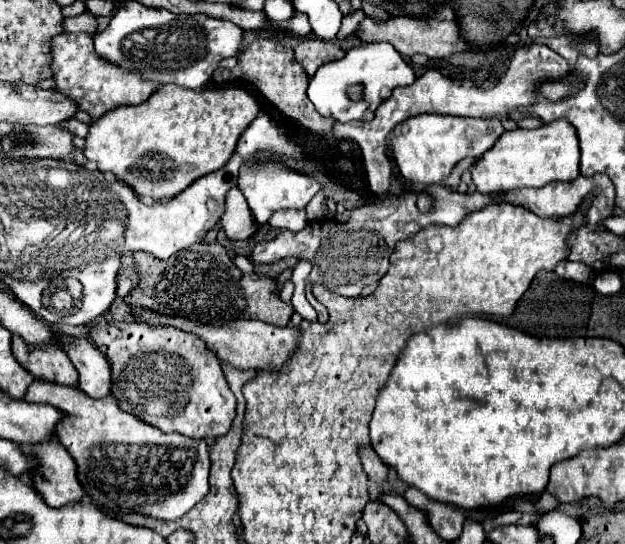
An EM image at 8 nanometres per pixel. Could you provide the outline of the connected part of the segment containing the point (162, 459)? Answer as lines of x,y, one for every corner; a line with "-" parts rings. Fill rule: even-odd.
34,380
24,400
56,406
68,412
68,416
72,416
72,420
64,420
64,424
56,428
56,438
68,448
70,456
76,460
78,478
84,484
86,494
102,512
108,514
108,502
114,502
116,514
140,512
160,520
178,520
208,494
210,446
204,440
194,440
180,434
164,434
158,428
136,418
134,414
124,412
114,396
96,400
90,398
86,392
80,392
80,388
52,384
46,380

